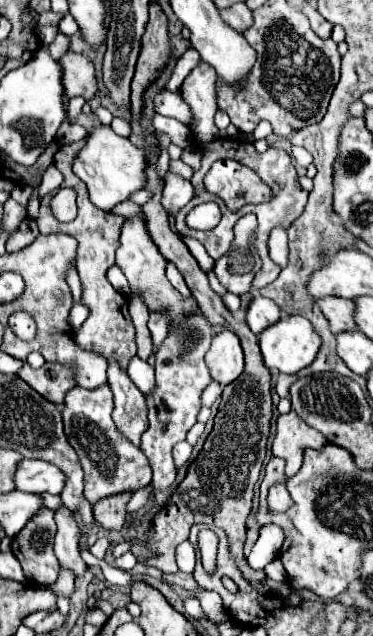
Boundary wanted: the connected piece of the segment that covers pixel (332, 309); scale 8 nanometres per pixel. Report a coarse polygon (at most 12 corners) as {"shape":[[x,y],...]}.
{"shape":[[320,298],[336,334],[356,330],[352,300]]}

